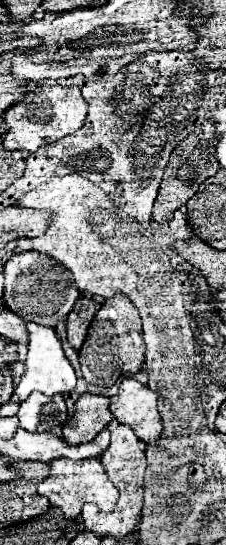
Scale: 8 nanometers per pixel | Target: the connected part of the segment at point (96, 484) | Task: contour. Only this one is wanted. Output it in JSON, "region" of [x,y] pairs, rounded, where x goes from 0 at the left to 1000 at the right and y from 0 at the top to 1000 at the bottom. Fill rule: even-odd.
{"region":[[[265,839],[265,842],[239,842],[221,850],[230,864],[221,864],[221,875],[195,879],[177,890],[168,890],[168,905],[212,912],[212,919],[248,930],[265,930],[283,938],[283,945],[301,952],[336,952],[354,949],[363,941],[363,927],[407,919],[425,923],[451,938],[487,941],[504,930],[513,930],[513,919],[522,919],[522,897],[487,886],[487,879],[469,875],[469,864],[451,857],[451,850],[434,842],[381,842],[381,846],[310,846],[292,839]]]}

